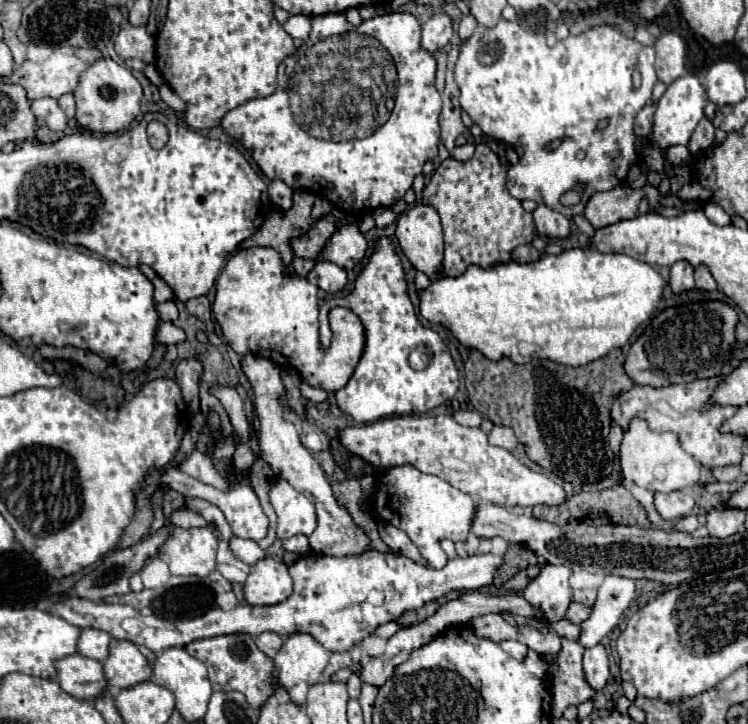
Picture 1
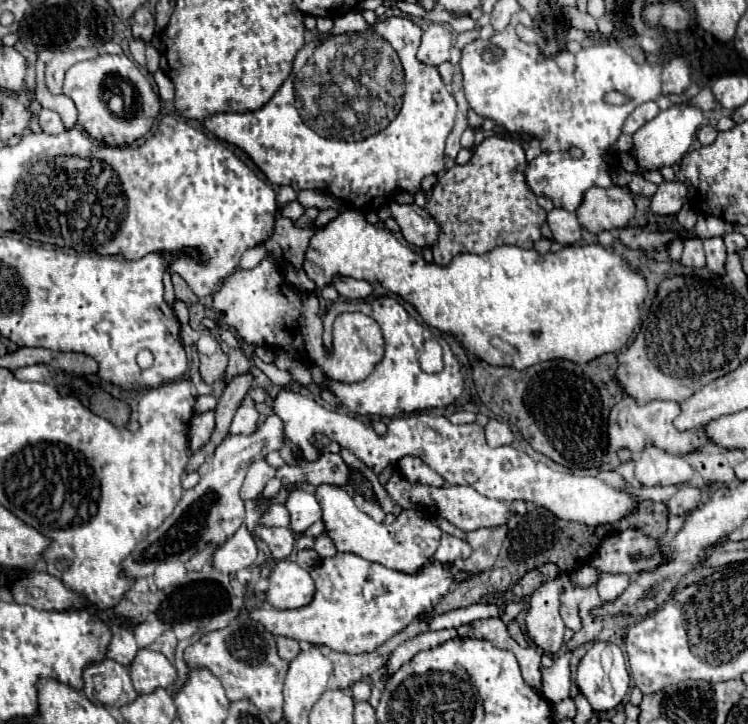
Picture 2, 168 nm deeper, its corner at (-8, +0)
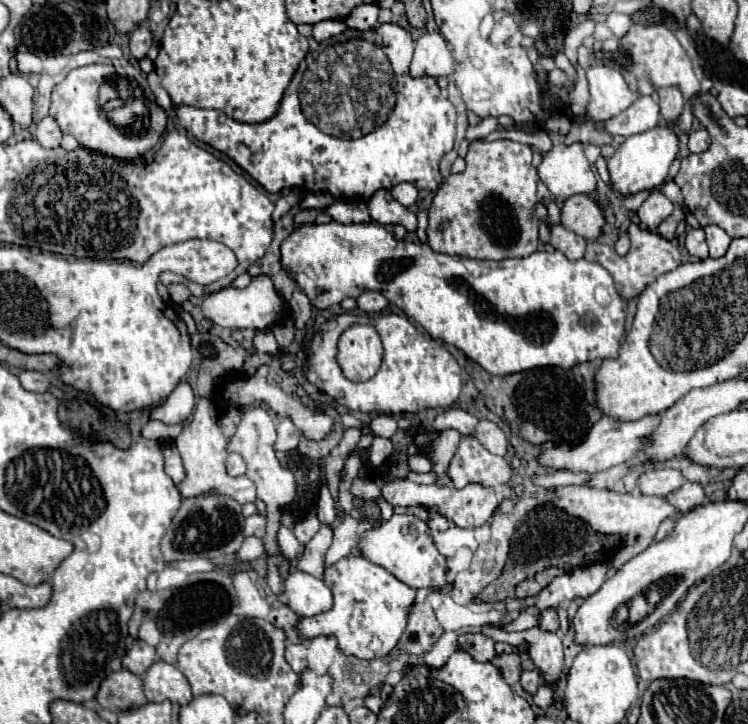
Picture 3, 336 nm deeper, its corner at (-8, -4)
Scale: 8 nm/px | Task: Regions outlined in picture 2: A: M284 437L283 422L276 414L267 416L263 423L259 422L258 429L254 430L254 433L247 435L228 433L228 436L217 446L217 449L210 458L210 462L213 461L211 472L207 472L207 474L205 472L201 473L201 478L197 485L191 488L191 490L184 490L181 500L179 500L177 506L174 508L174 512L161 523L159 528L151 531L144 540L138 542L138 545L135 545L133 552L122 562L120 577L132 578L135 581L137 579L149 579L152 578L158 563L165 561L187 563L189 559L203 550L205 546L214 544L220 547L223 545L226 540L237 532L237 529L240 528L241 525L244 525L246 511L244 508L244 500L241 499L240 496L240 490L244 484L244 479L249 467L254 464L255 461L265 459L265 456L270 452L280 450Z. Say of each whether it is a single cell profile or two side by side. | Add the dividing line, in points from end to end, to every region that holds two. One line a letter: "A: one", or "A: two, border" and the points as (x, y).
A: one

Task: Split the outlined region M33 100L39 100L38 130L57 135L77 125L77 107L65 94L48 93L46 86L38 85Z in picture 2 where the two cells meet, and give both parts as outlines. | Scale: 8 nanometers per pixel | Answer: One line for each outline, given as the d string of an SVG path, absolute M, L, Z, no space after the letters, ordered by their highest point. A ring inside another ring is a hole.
M37 86L33 100L39 100L39 108L48 108L57 112L61 116L66 129L71 129L77 125L78 111L75 103L65 94L54 95L48 93L46 86Z
M39 108L38 111L41 113L39 114L38 130L52 135L62 134L66 130L61 116L57 112L48 108Z

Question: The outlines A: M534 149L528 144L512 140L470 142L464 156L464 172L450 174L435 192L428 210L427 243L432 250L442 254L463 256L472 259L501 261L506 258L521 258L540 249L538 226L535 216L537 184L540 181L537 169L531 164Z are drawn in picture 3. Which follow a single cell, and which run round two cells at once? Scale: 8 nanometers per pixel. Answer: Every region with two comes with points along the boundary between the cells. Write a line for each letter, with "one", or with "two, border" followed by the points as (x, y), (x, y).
A: one

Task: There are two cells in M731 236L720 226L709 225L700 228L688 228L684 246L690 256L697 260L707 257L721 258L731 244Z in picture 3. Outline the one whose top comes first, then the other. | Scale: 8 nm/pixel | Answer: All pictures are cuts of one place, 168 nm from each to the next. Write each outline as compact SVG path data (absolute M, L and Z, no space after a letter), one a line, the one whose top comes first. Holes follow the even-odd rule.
M709 225L704 226L706 241L708 245L709 257L721 258L731 244L731 236L725 232L720 226Z
M704 227L688 228L684 239L684 246L689 255L697 260L704 260L709 257Z

